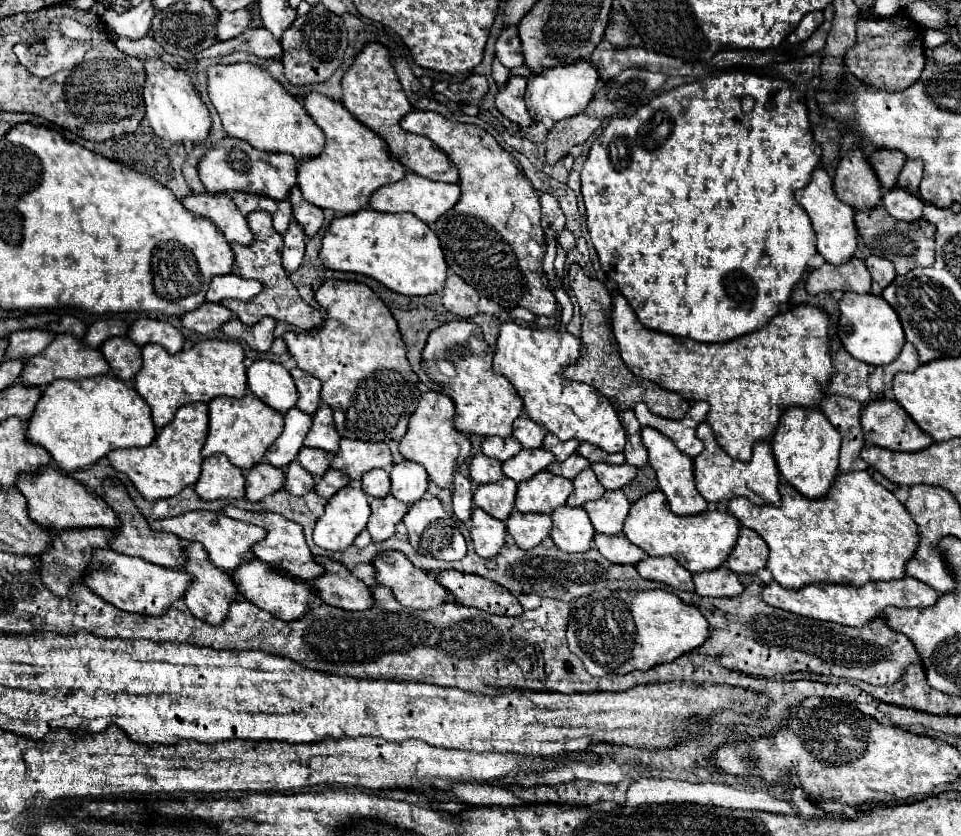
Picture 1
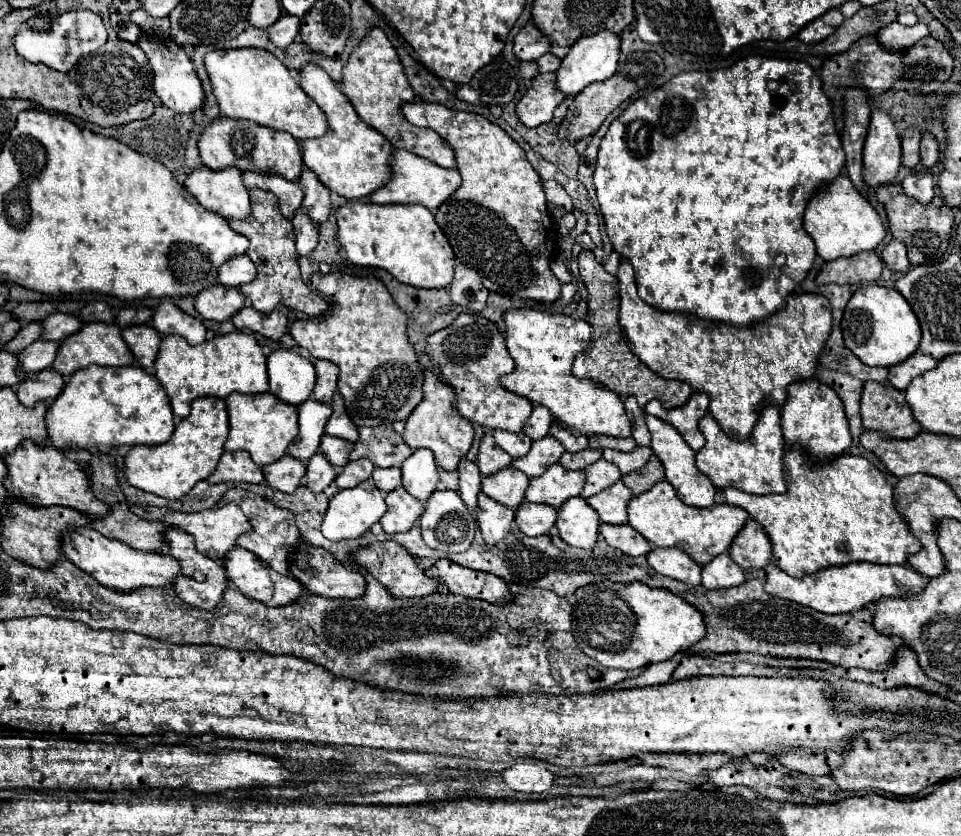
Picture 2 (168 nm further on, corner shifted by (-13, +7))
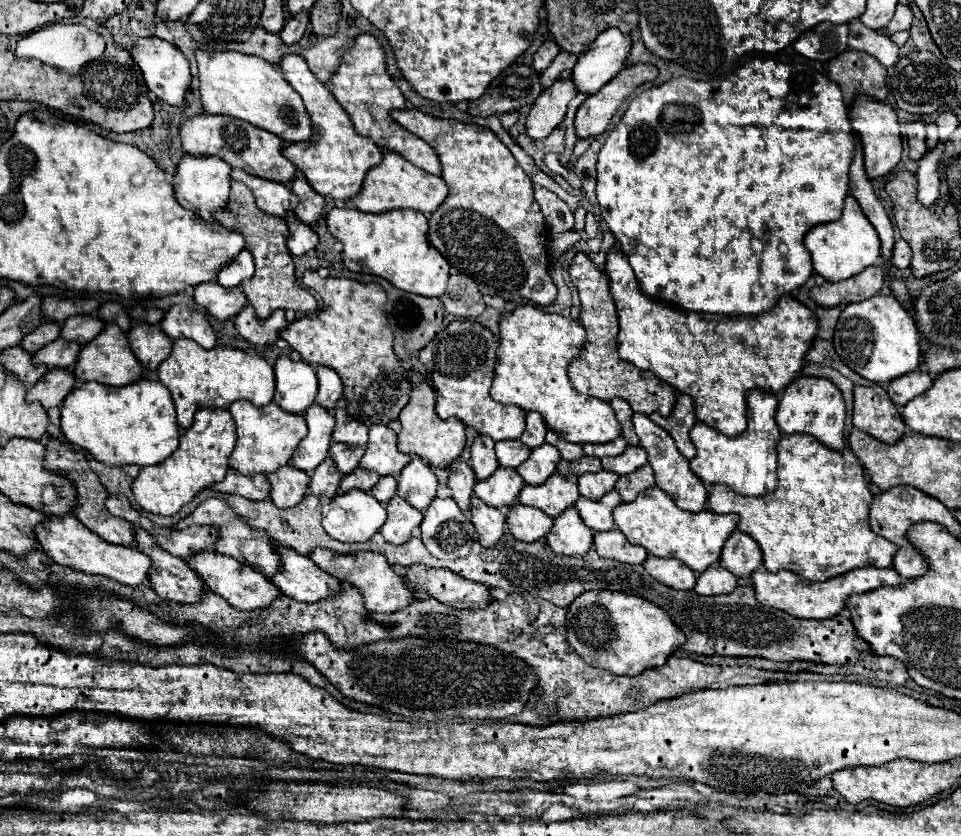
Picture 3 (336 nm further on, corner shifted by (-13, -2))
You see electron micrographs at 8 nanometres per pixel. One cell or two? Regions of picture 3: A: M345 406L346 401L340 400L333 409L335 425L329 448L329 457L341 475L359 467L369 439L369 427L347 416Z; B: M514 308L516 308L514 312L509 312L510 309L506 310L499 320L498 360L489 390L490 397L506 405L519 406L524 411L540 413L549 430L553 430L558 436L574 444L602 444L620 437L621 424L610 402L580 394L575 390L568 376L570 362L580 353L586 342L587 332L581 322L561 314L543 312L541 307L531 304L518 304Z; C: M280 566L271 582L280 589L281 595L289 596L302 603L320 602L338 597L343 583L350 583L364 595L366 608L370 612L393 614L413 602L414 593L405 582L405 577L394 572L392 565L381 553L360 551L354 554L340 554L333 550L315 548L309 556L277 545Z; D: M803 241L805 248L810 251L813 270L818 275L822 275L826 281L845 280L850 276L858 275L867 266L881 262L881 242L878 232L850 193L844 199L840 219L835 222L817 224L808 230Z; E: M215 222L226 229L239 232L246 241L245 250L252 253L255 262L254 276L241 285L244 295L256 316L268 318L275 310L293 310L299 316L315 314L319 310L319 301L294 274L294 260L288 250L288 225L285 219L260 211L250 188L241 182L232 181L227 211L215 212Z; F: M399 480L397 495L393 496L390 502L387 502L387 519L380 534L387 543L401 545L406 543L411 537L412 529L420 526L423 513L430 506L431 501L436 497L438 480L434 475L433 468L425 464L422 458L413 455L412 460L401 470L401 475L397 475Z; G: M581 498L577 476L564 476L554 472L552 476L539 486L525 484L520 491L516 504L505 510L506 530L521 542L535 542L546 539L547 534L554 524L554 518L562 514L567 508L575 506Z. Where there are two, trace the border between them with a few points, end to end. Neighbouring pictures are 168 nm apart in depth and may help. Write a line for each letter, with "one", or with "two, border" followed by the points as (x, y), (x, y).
A: two, border (333, 441), (359, 445), (364, 448)
B: one
C: two, border (308, 557), (325, 571), (342, 583)
D: one
E: one
F: two, border (397, 495), (400, 495), (413, 507), (423, 512)
G: two, border (517, 501), (523, 505), (537, 507), (553, 519)

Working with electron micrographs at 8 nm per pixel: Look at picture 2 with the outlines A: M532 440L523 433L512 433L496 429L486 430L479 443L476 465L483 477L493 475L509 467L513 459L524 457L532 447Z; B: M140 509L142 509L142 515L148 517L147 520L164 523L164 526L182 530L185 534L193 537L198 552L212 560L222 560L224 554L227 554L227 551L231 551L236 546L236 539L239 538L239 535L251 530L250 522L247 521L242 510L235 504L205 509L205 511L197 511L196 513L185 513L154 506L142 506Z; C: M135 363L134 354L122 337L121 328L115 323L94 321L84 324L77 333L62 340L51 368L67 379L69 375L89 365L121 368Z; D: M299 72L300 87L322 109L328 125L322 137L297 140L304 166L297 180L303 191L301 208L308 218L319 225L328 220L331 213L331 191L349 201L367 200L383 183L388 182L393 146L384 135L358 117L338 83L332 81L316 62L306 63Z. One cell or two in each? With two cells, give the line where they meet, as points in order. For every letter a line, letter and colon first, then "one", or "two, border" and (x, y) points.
A: two, border (491, 431), (490, 433), (495, 443), (512, 459)
B: one
C: one
D: two, border (304, 167), (309, 168), (330, 192)

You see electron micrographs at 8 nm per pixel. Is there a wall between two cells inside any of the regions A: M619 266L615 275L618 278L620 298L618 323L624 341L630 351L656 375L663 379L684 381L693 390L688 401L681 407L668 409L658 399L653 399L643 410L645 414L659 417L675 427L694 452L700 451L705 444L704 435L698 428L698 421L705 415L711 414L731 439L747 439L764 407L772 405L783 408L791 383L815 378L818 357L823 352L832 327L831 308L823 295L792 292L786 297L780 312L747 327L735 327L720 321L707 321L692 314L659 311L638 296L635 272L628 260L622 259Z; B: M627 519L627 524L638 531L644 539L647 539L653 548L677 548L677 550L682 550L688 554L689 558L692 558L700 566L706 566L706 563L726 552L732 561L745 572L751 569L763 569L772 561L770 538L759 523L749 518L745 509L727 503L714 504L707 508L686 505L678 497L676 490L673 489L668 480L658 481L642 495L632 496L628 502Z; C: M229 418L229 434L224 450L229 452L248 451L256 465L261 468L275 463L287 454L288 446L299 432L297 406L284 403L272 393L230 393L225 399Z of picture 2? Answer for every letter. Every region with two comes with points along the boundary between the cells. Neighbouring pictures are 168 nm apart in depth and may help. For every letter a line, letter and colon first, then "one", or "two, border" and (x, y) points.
A: two, border (693, 390), (702, 391), (707, 396), (709, 399), (709, 413)
B: two, border (748, 517), (733, 537), (727, 552)
C: one

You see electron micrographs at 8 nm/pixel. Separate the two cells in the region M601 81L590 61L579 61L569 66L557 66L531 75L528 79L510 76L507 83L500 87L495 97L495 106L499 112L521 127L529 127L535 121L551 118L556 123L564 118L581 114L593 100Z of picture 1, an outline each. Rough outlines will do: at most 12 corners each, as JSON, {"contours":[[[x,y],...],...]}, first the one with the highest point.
{"contours":[[[590,61],[528,78],[535,121],[587,109],[600,83]],[[510,76],[495,97],[521,127],[535,122],[525,105],[527,78]]]}

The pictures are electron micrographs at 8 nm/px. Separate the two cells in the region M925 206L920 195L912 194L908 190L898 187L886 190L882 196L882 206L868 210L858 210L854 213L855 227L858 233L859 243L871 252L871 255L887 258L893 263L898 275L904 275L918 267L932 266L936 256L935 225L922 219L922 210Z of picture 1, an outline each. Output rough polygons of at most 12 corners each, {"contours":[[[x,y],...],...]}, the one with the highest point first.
{"contours":[[[898,187],[884,191],[882,208],[902,222],[922,219],[924,200]],[[856,211],[859,243],[898,275],[932,266],[934,224]]]}

